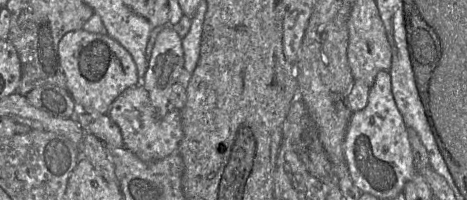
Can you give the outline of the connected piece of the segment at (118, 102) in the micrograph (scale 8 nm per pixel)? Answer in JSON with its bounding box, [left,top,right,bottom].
[108,83,183,162]

